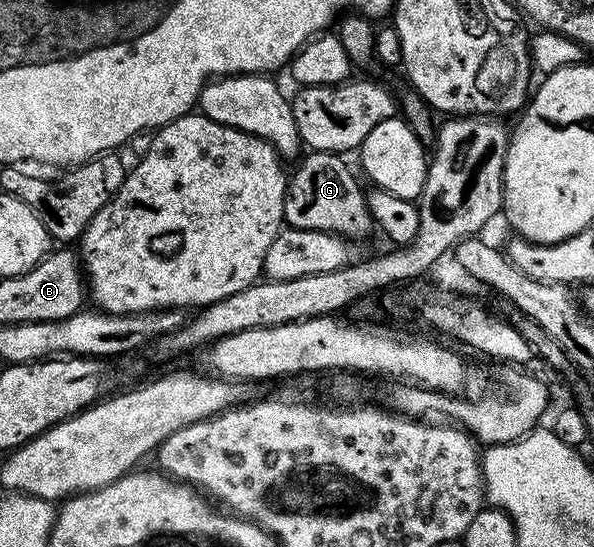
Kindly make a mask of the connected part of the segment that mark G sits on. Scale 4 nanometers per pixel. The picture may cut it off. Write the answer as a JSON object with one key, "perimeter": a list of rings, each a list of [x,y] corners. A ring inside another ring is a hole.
{"perimeter":[[[315,150],[306,153],[296,163],[297,171],[288,175],[285,187],[285,222],[292,229],[339,234],[346,240],[361,238],[368,230],[374,229],[373,218],[365,202],[366,191],[361,190],[345,160],[342,155]]]}

